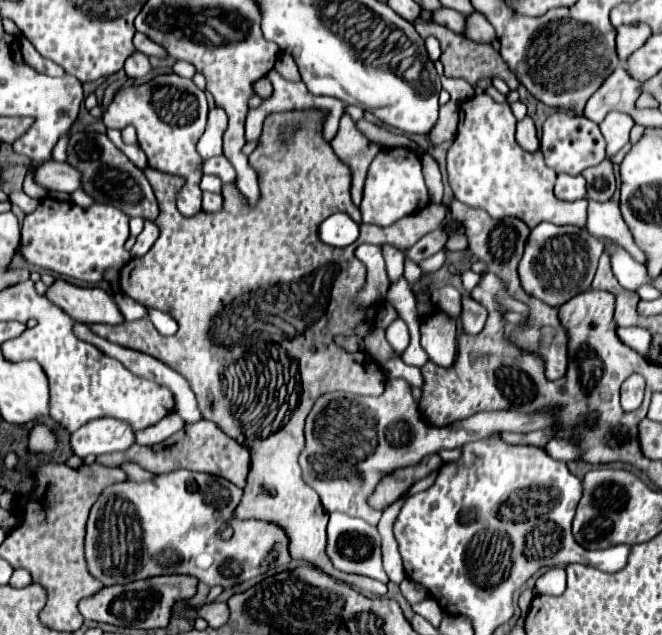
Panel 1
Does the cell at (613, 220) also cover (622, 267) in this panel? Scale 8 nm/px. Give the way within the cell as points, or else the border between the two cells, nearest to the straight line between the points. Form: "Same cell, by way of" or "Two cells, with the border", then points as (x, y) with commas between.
Two cells, with the border (603, 241), (615, 240), (619, 245), (622, 245), (637, 261), (639, 261), (639, 263), (642, 263), (646, 266)

